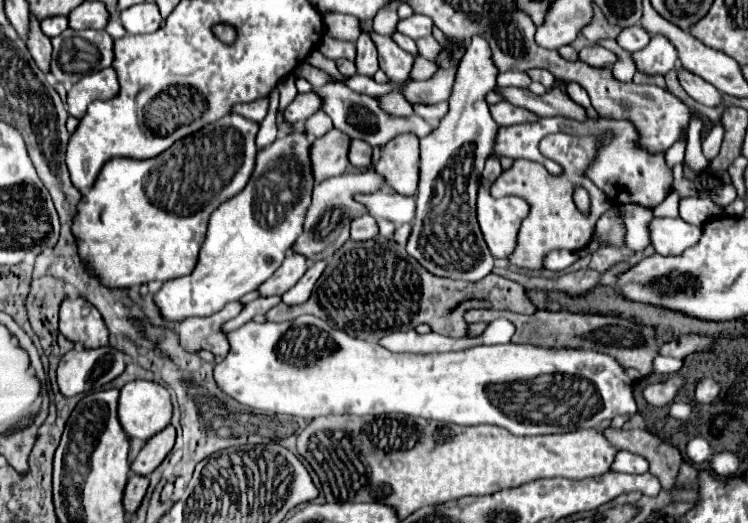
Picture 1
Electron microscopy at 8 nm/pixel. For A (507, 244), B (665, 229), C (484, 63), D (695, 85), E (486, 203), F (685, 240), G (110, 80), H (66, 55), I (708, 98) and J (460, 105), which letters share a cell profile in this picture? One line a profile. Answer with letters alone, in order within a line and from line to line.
A E
B F
C J
D I
G
H

